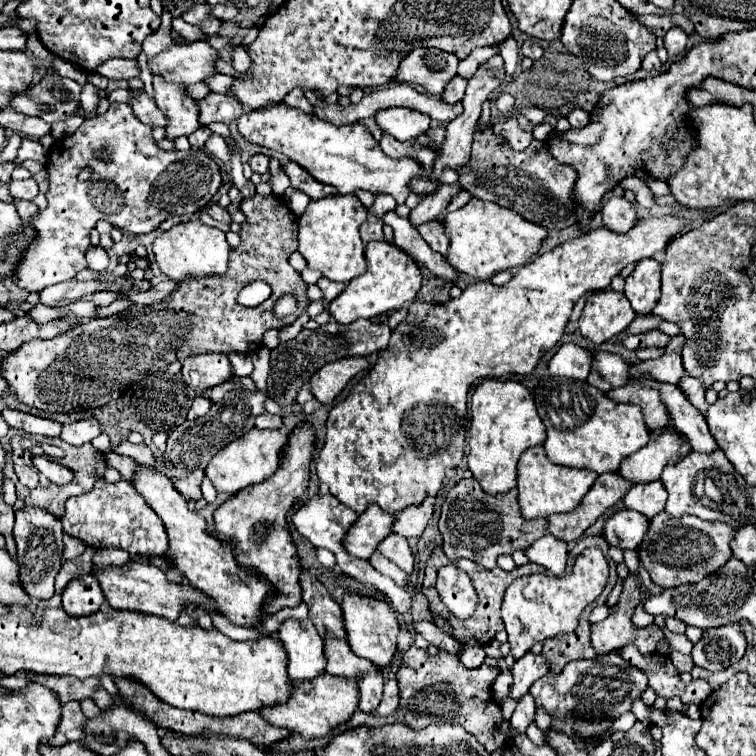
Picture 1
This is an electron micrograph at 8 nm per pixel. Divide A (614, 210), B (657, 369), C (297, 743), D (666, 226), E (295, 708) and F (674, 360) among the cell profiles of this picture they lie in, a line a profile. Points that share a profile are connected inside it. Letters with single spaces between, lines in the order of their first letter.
A
B F
C
D
E

